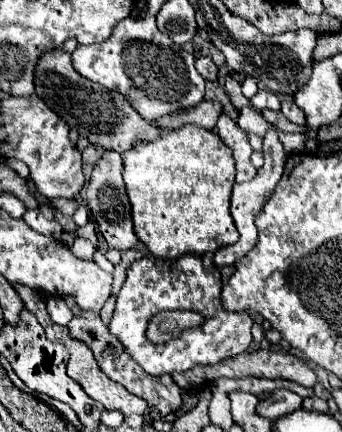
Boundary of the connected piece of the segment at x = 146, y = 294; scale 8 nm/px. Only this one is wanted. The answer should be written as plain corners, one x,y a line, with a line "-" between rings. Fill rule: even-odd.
181,256
175,260
161,260
161,258
141,258
135,260
127,270
127,280
117,296
117,306
113,312
113,320
109,330
113,336
121,340
127,354
141,364
145,372
151,376
161,374
175,374
185,372
193,366
215,366
227,358
233,358
245,352
251,344
251,326
253,320
245,312
225,314
219,310
219,296
221,296
221,274
215,266
205,264
201,256
-
183,308
205,314
205,324
195,330
183,332
177,340
169,340
165,344
153,344
147,338
147,326
155,312

